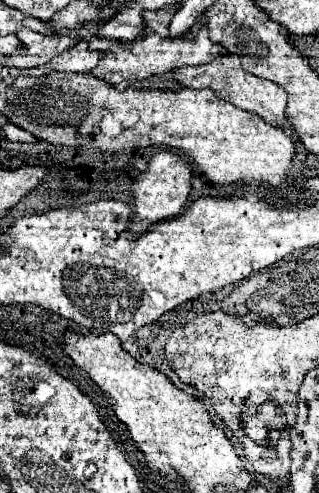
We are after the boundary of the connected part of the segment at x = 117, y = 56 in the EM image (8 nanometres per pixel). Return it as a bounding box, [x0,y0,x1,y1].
[66,24,228,86]

